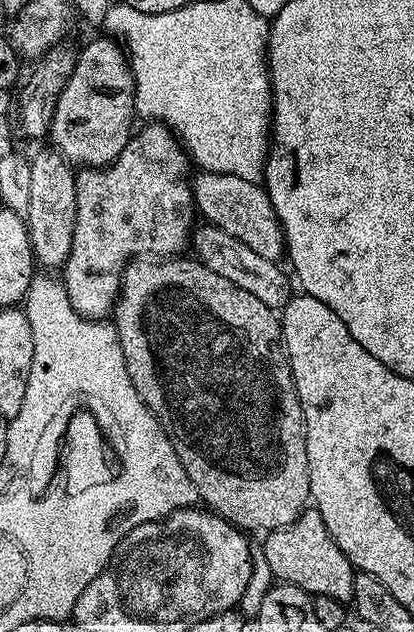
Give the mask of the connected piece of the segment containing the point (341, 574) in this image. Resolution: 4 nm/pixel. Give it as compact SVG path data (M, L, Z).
M307 507L291 525L271 529L265 537L260 556L266 560L271 574L279 582L300 587L311 595L319 593L343 603L353 602L355 567L332 539L318 509Z

